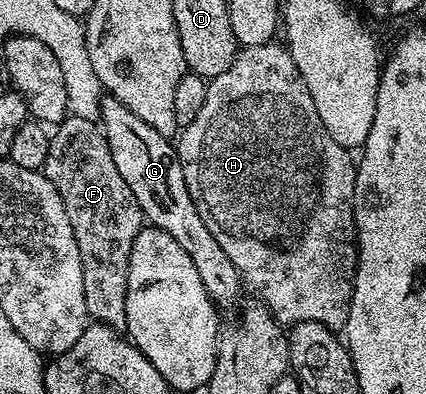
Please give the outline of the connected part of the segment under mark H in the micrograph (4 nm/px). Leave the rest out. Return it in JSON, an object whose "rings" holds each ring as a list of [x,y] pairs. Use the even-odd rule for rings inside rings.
{"rings":[[[280,42],[241,47],[235,61],[231,61],[231,69],[227,69],[227,73],[219,73],[219,77],[208,80],[208,85],[207,101],[203,101],[199,117],[195,117],[191,125],[183,128],[175,143],[177,156],[183,165],[183,177],[191,193],[191,201],[195,209],[199,209],[199,217],[203,217],[203,225],[207,225],[211,237],[219,241],[219,249],[227,253],[227,257],[247,284],[248,290],[250,287],[257,294],[254,296],[264,303],[278,323],[292,325],[303,321],[315,321],[324,327],[344,328],[353,300],[353,282],[357,276],[357,226],[353,212],[357,163],[354,156],[353,159],[349,156],[352,155],[350,148],[339,145],[339,141],[331,141],[331,133],[323,129],[323,121],[319,121],[319,112],[315,110],[315,101],[311,101],[307,81],[303,81],[299,69],[295,69],[295,61],[288,47]]]}

